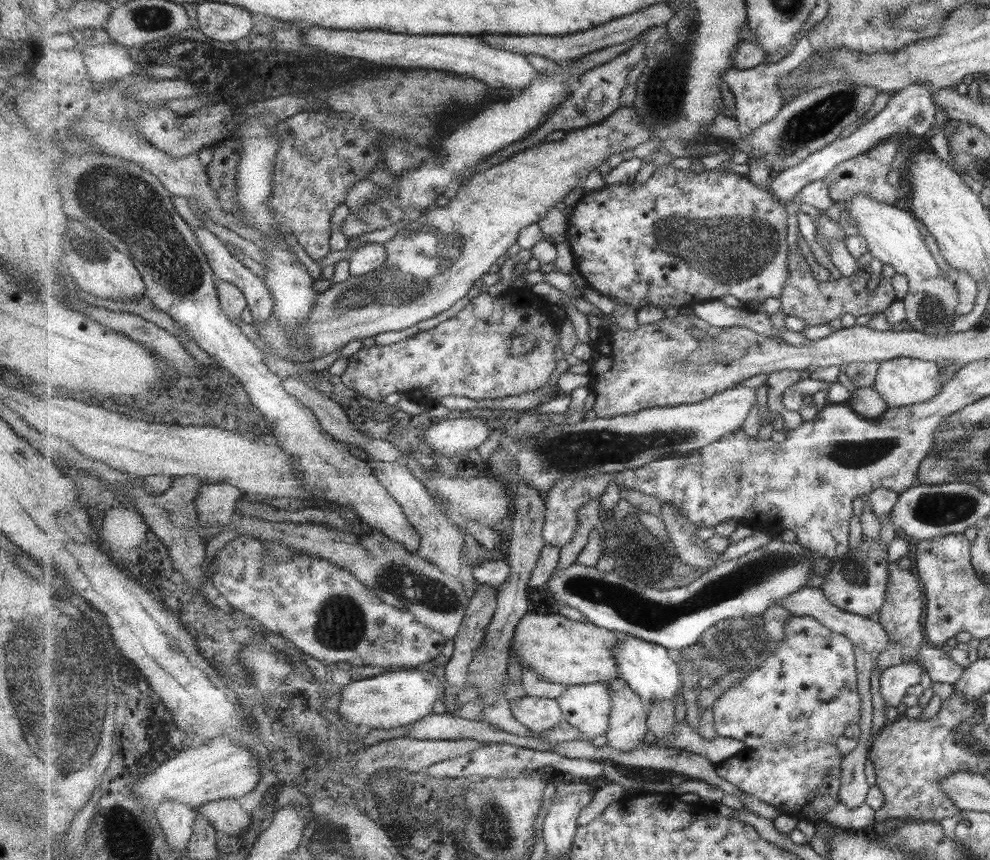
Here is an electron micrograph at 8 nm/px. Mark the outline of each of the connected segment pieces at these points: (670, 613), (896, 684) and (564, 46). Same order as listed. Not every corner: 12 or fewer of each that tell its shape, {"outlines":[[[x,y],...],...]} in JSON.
{"outlines":[[[771,541],[675,590],[573,564],[548,596],[681,651],[759,616],[825,557]],[[902,662],[881,670],[879,694],[896,708],[921,665]],[[667,2],[575,34],[478,35],[556,64],[633,40],[674,19]]]}

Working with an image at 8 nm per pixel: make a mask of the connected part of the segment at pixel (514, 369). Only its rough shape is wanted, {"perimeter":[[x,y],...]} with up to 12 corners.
{"perimeter":[[527,287],[357,351],[342,381],[381,401],[533,392],[559,331]]}

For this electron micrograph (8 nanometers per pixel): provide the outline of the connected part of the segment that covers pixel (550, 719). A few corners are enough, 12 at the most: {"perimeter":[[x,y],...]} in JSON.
{"perimeter":[[523,697],[516,719],[540,733],[564,720],[559,701]]}

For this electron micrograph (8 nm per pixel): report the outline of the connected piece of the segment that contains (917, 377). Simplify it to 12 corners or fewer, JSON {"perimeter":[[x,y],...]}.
{"perimeter":[[935,362],[878,363],[872,387],[890,409],[925,402],[942,384]]}

